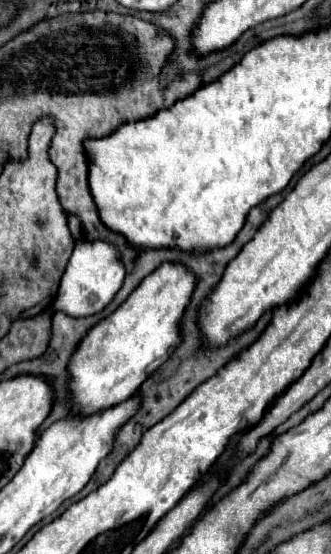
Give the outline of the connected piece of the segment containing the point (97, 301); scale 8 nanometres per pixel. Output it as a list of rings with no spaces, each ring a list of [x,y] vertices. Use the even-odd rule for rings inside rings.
[[[78,239],[72,251],[72,257],[66,265],[66,271],[60,281],[60,289],[56,293],[52,307],[56,311],[68,313],[70,317],[88,317],[88,315],[100,313],[122,287],[124,275],[126,271],[120,261],[120,251],[116,245],[106,241]]]

